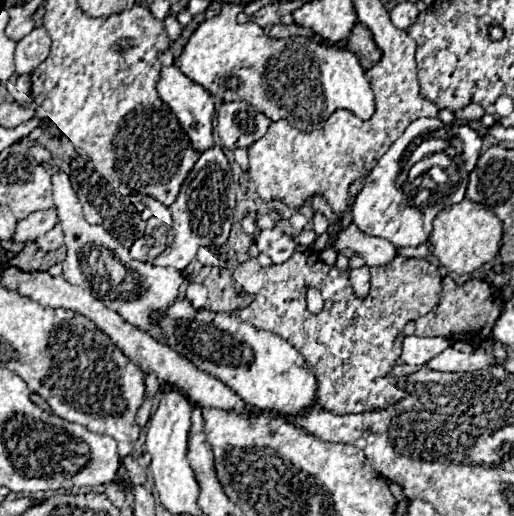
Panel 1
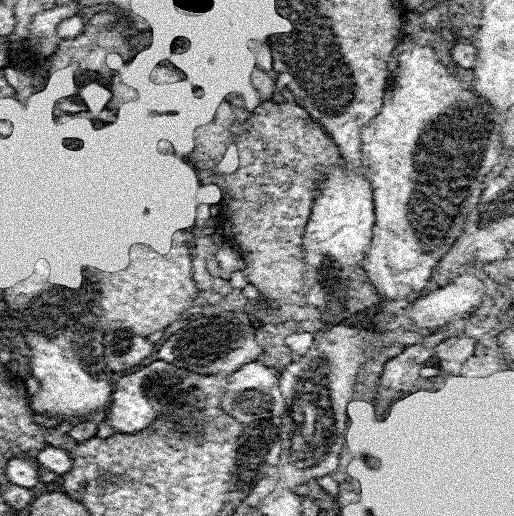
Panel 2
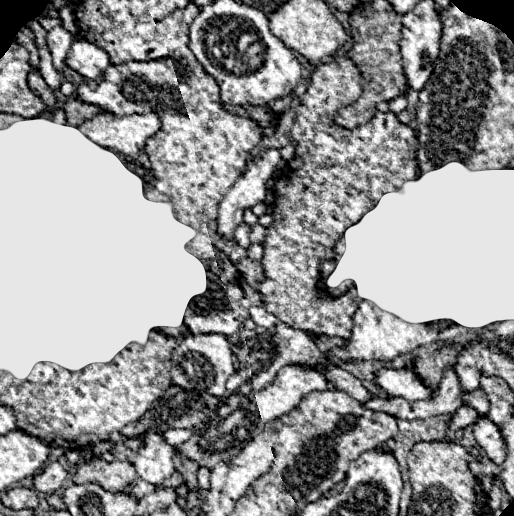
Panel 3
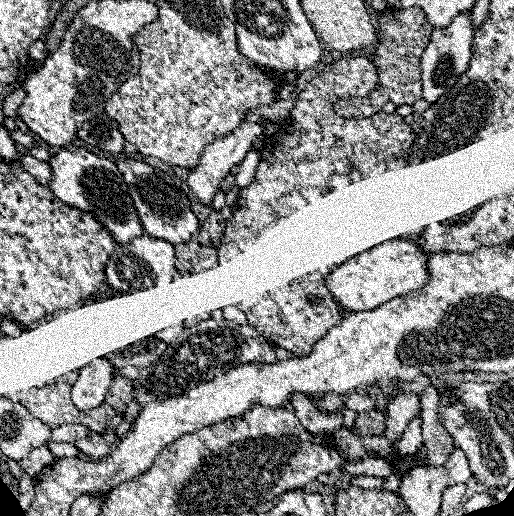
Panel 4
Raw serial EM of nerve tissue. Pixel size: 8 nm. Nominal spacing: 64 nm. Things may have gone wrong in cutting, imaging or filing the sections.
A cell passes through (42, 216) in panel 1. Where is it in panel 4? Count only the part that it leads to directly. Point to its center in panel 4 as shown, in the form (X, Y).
(89, 392)

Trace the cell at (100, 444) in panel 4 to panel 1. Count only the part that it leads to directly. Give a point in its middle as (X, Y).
(3, 224)

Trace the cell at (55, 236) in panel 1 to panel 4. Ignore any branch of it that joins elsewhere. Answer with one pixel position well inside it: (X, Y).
(68, 434)

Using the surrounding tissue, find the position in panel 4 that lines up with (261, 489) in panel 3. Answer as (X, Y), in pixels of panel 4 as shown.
(185, 447)

